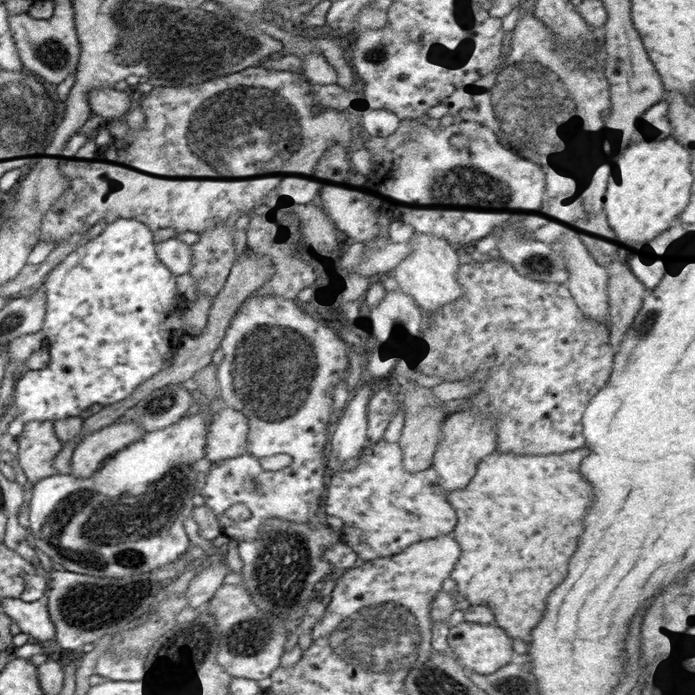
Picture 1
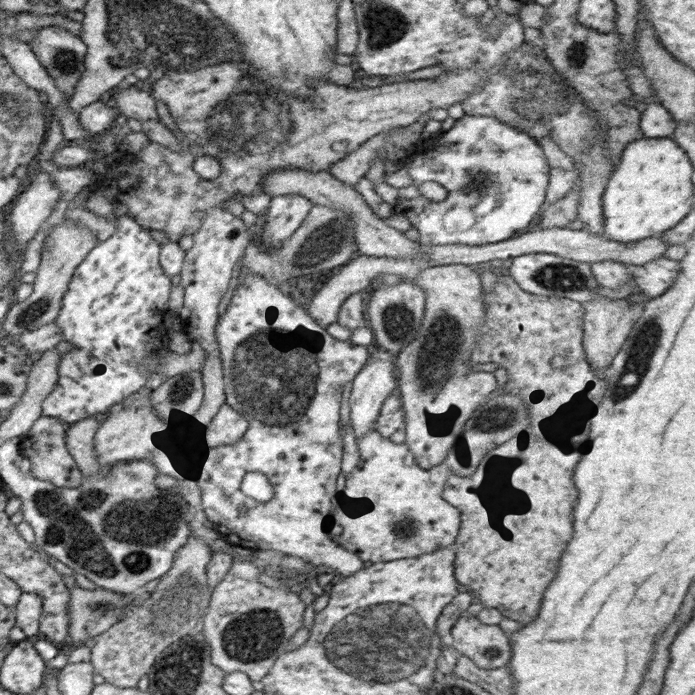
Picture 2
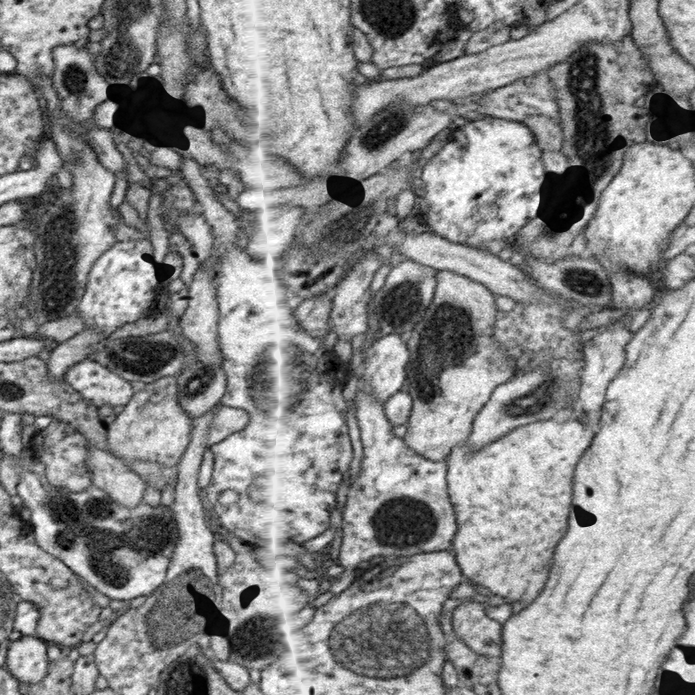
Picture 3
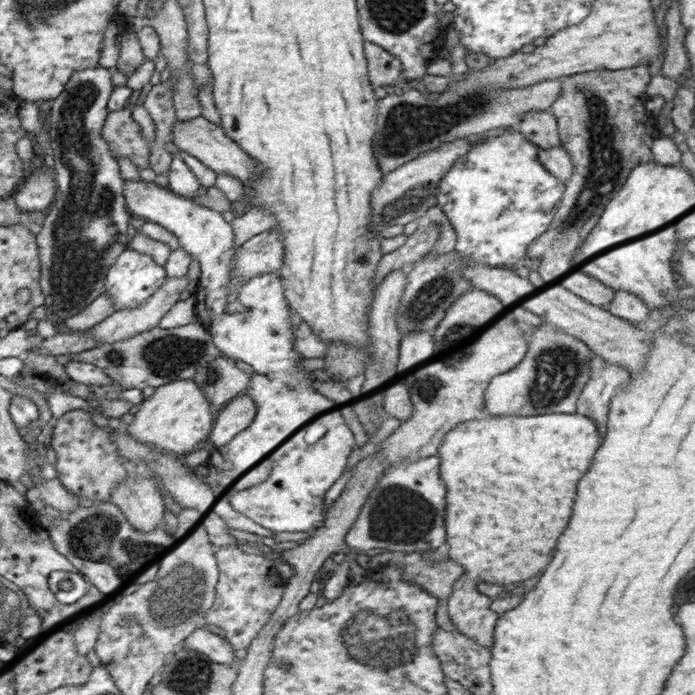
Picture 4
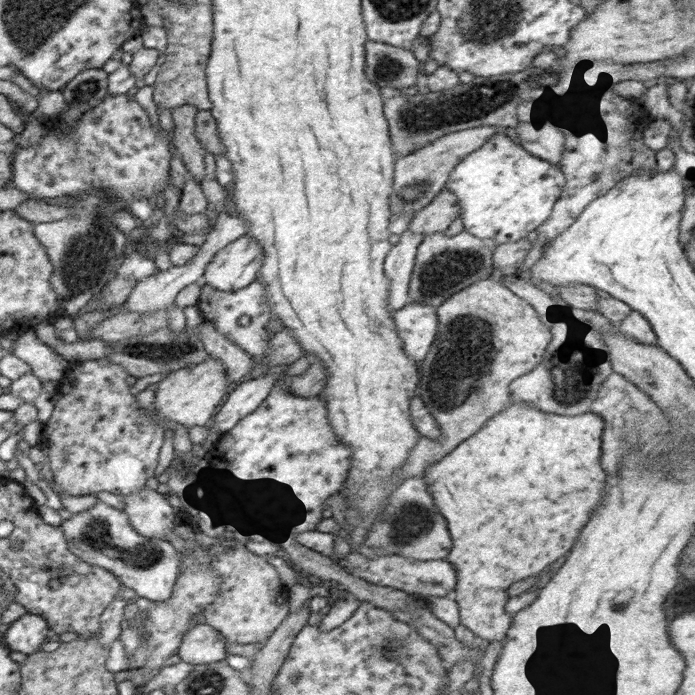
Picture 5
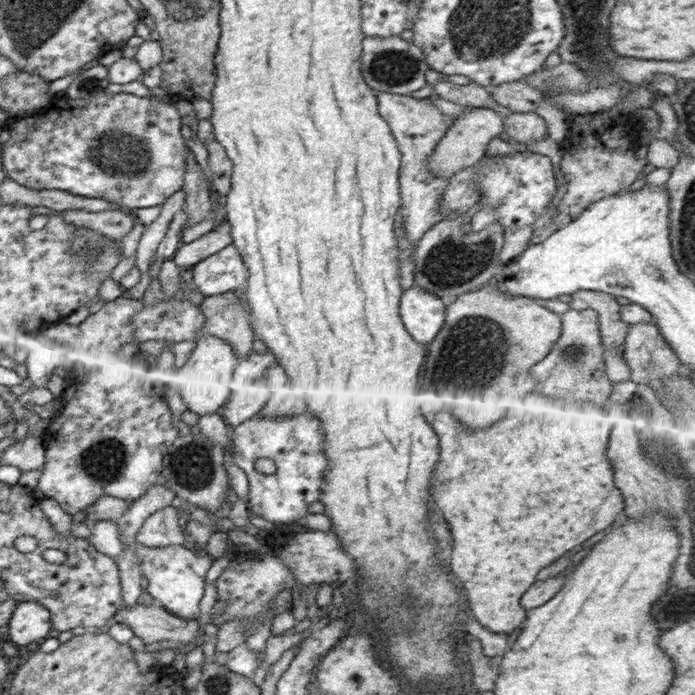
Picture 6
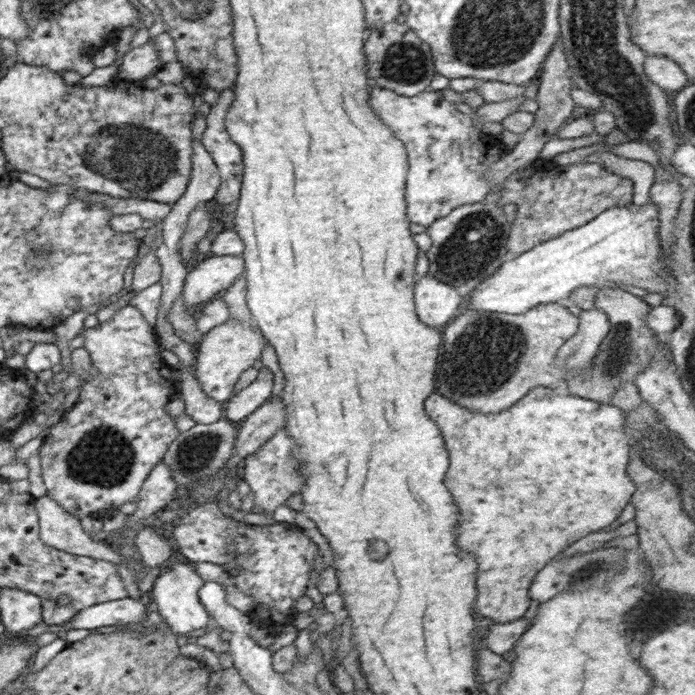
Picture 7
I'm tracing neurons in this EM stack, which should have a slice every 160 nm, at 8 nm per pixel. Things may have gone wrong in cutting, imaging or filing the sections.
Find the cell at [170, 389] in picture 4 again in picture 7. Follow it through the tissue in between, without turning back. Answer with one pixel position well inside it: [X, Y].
[228, 350]

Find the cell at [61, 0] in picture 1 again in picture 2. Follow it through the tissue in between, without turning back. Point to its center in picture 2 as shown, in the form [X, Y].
[63, 55]

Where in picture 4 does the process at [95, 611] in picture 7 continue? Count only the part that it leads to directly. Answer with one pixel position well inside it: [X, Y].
[219, 649]

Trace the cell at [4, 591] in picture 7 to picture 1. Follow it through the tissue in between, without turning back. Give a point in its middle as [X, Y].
[18, 685]

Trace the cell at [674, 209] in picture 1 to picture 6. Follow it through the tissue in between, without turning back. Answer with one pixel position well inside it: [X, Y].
[621, 245]

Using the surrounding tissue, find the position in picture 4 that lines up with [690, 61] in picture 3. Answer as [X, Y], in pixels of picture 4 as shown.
[693, 70]

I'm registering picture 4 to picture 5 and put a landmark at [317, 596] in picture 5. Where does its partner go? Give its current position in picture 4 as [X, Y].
[311, 588]

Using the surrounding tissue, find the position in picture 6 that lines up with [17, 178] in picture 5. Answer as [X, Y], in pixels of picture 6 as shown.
[13, 177]

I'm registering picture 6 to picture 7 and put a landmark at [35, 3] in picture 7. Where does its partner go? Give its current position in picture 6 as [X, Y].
[31, 2]

